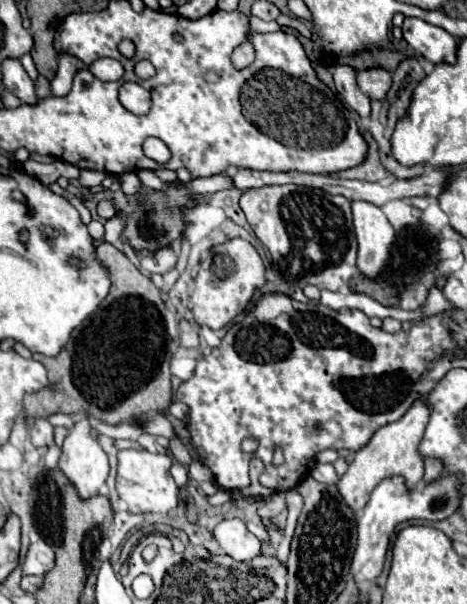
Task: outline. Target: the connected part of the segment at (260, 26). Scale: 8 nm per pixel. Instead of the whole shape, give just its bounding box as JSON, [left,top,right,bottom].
[249,16,279,32]

